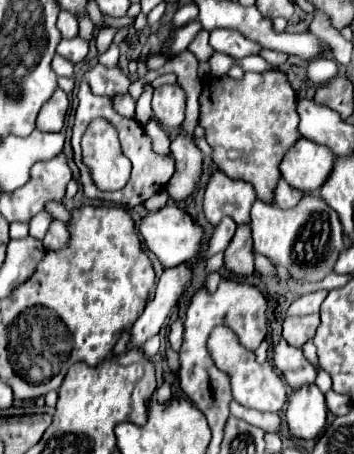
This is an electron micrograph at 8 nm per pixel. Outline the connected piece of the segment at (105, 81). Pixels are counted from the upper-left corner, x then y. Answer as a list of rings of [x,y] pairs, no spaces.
[[[97,63],[95,67],[91,67],[85,73],[85,79],[87,79],[91,91],[97,93],[97,95],[113,97],[113,95],[125,93],[129,89],[129,79],[125,77],[125,73],[121,69],[117,69],[117,67],[105,67],[101,63]]]

